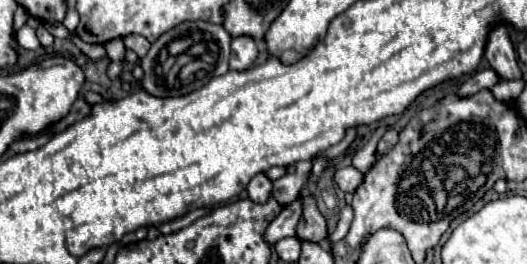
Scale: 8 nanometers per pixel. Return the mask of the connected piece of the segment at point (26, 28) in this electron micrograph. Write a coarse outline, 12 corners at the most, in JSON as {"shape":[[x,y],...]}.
{"shape":[[31,16],[17,32],[17,44],[27,50],[41,48],[37,34],[41,22]]}

